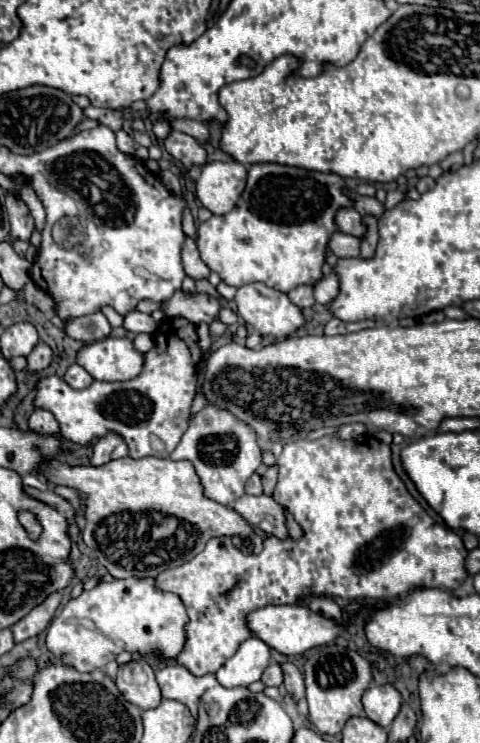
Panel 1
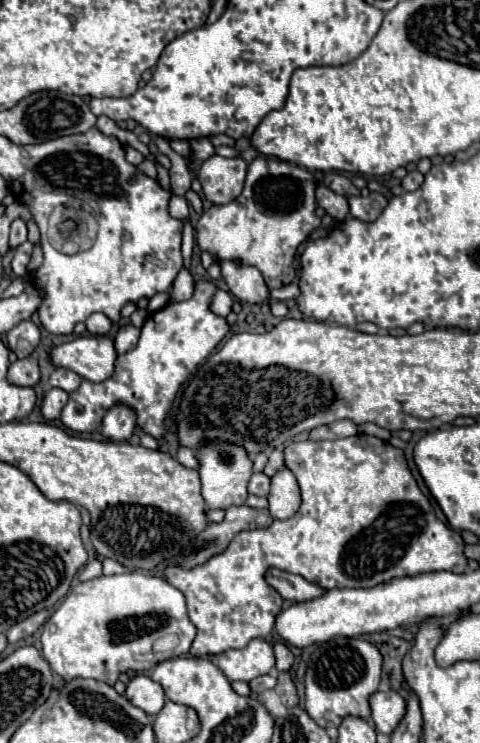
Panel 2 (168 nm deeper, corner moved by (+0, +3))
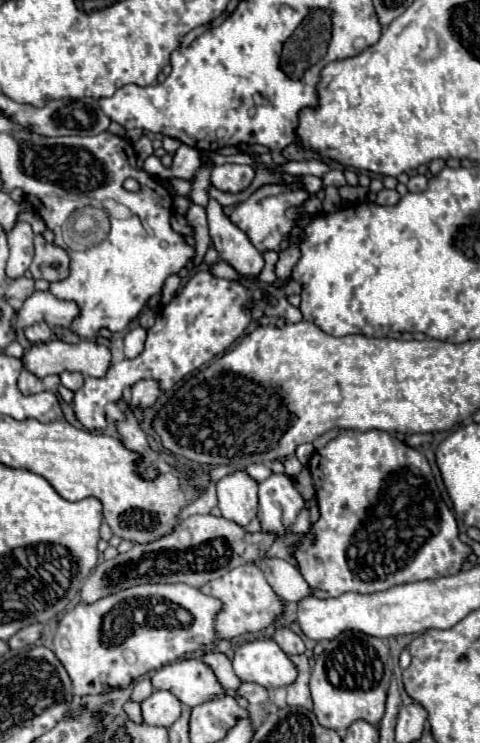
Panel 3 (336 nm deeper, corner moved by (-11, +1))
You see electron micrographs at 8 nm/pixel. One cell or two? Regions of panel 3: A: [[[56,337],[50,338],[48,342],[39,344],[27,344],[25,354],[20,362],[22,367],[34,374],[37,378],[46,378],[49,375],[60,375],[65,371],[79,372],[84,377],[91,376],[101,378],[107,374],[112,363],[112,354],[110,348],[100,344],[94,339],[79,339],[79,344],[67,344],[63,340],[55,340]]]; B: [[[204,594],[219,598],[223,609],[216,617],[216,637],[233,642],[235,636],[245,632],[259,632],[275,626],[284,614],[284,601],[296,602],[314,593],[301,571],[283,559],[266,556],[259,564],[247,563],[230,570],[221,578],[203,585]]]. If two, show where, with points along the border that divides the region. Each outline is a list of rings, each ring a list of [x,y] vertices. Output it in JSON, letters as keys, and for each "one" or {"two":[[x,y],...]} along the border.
{"A":"one","B":{"two":[[260,565],[265,581],[272,591],[280,599],[284,600]]}}

